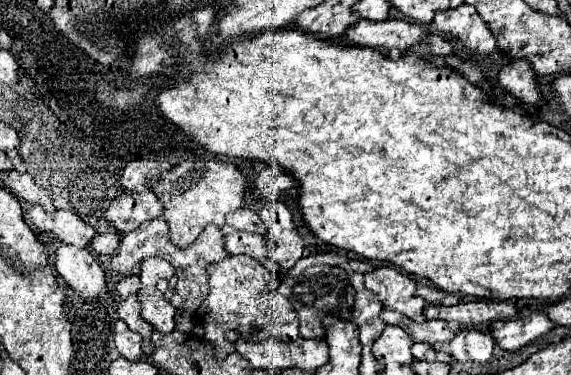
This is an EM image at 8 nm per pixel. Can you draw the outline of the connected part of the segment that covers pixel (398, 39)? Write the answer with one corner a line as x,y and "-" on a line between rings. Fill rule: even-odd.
360,19
346,29
340,41
372,49
398,47
404,53
410,45
422,41
426,35
428,31
424,31
420,25
408,23
404,19
386,19
382,23
370,23
366,19

